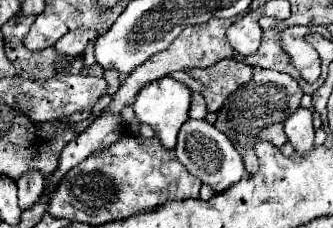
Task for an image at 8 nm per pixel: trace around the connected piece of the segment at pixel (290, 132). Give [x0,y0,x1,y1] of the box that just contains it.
[284,107,314,153]

